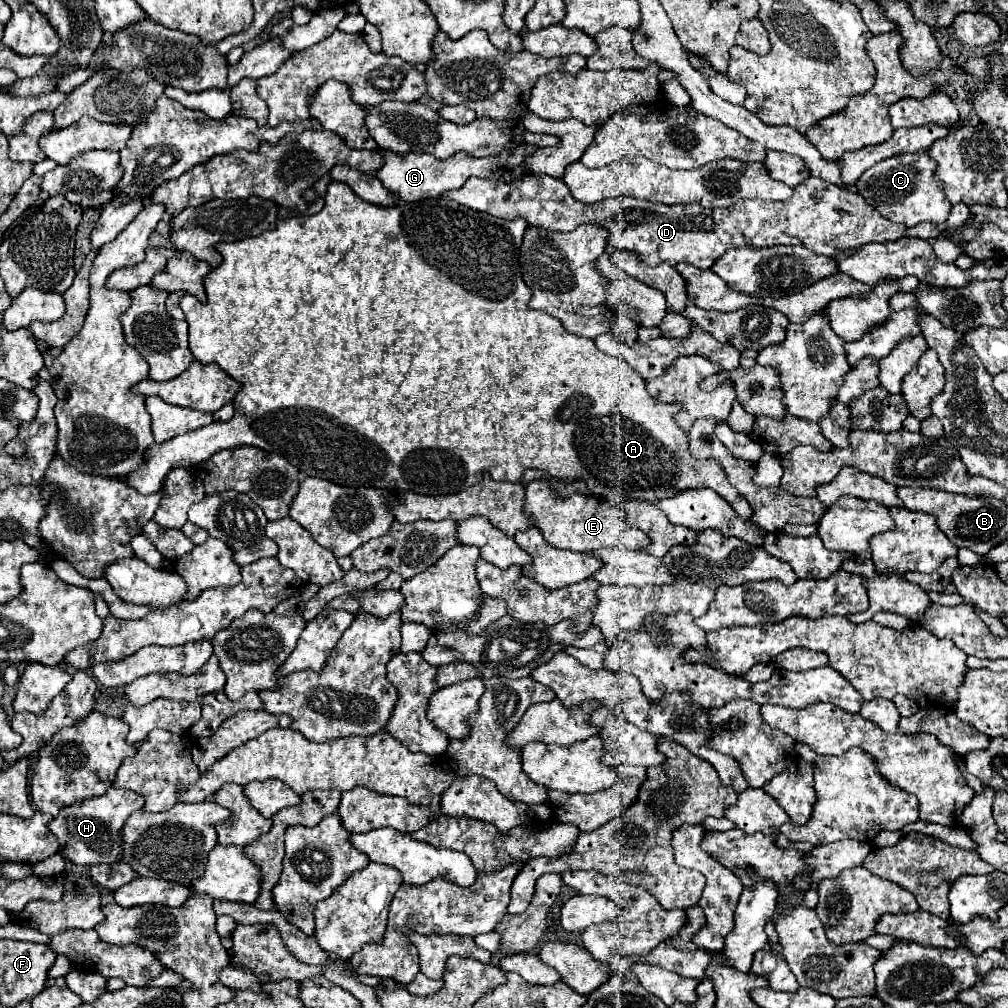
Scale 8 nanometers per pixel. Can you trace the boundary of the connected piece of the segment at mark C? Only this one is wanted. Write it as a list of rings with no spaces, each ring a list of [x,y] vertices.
[[[926,152],[898,154],[894,158],[882,160],[872,168],[868,168],[858,178],[856,190],[866,202],[874,204],[874,208],[878,208],[878,212],[882,212],[882,216],[886,216],[888,220],[906,224],[908,228],[920,222],[940,224],[946,220],[950,212],[950,202],[946,200],[942,192],[942,184],[934,176],[934,170],[936,170],[936,164]]]

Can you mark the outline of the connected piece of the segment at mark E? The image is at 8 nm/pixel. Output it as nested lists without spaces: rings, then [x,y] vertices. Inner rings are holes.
[[[534,480],[526,486],[524,512],[532,518],[534,526],[544,534],[544,540],[554,548],[566,548],[572,552],[590,552],[608,546],[626,546],[626,548],[638,546],[638,542],[634,542],[636,534],[632,534],[626,524],[624,512],[620,512],[612,502],[582,494],[574,494],[566,500],[560,500],[554,492],[550,492],[548,484],[542,480]]]

